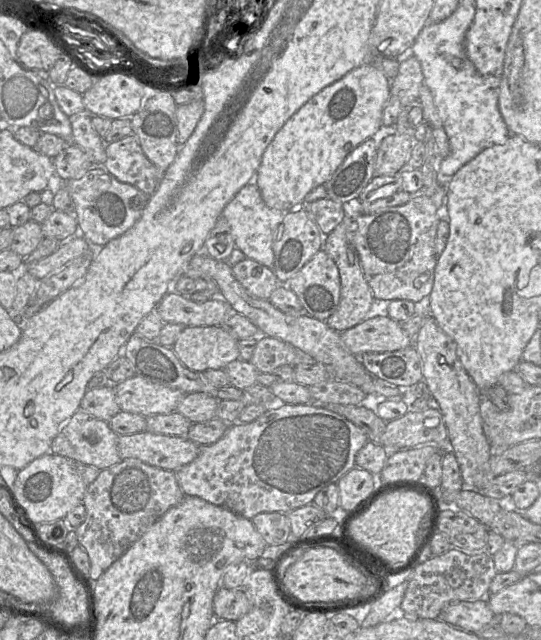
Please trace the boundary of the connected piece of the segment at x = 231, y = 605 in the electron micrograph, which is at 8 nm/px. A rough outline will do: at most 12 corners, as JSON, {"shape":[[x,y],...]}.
{"shape":[[217,589],[213,611],[236,622],[250,608],[241,589]]}

